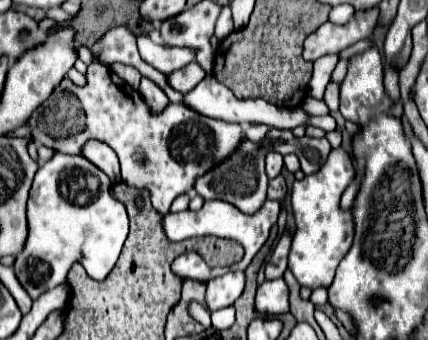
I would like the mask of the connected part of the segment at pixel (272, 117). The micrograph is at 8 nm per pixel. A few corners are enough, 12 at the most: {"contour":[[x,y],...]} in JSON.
{"contour":[[213,74],[185,96],[199,114],[292,130],[301,124],[335,130],[330,114],[237,100]]}

